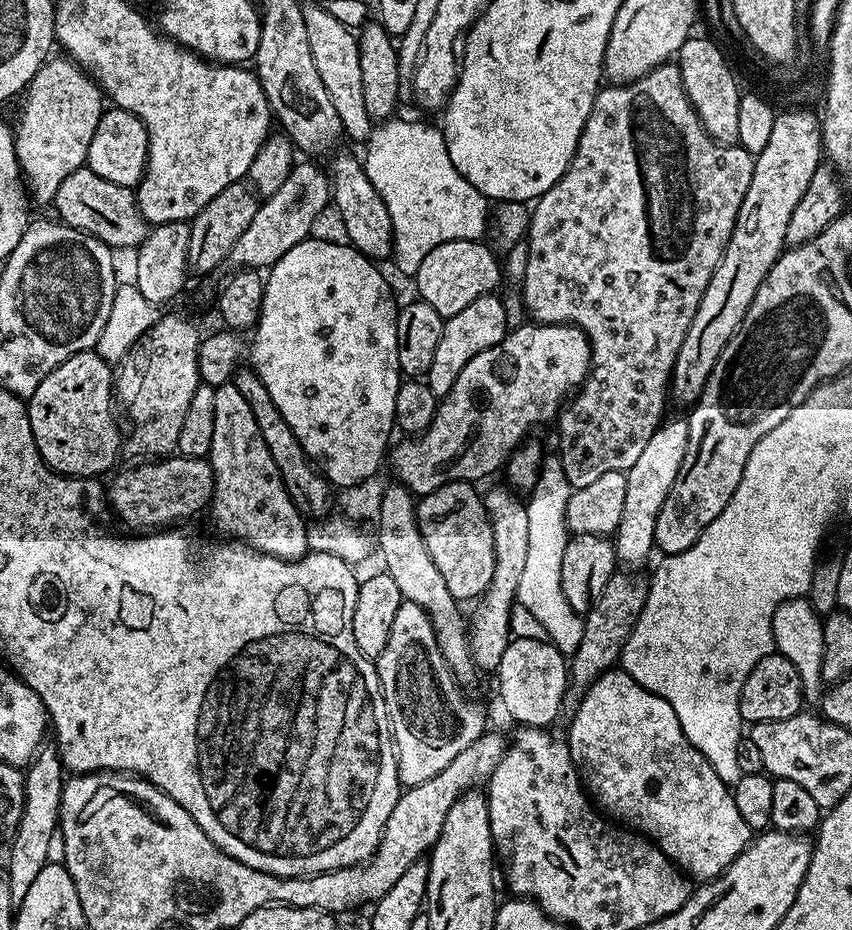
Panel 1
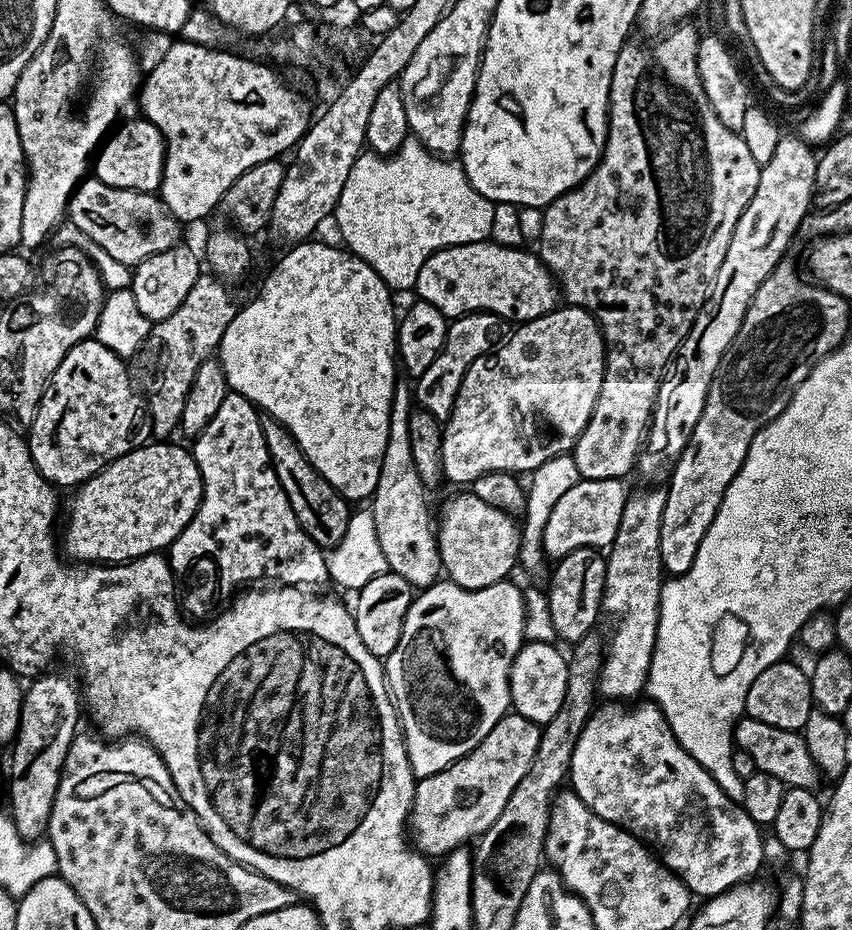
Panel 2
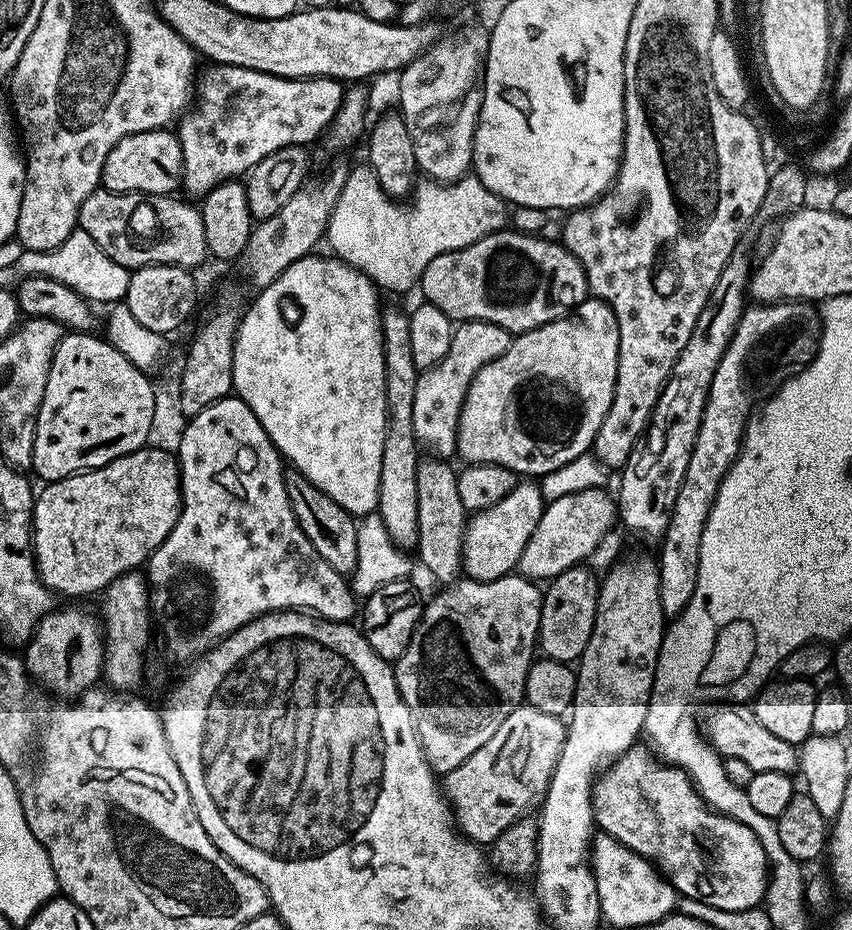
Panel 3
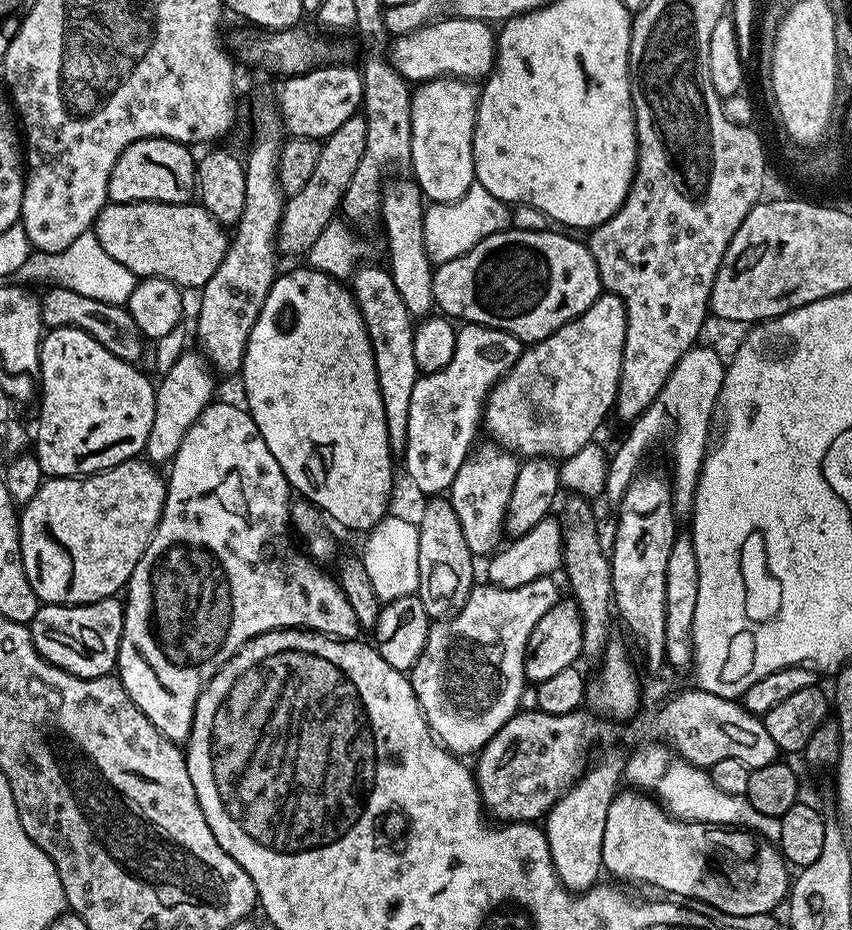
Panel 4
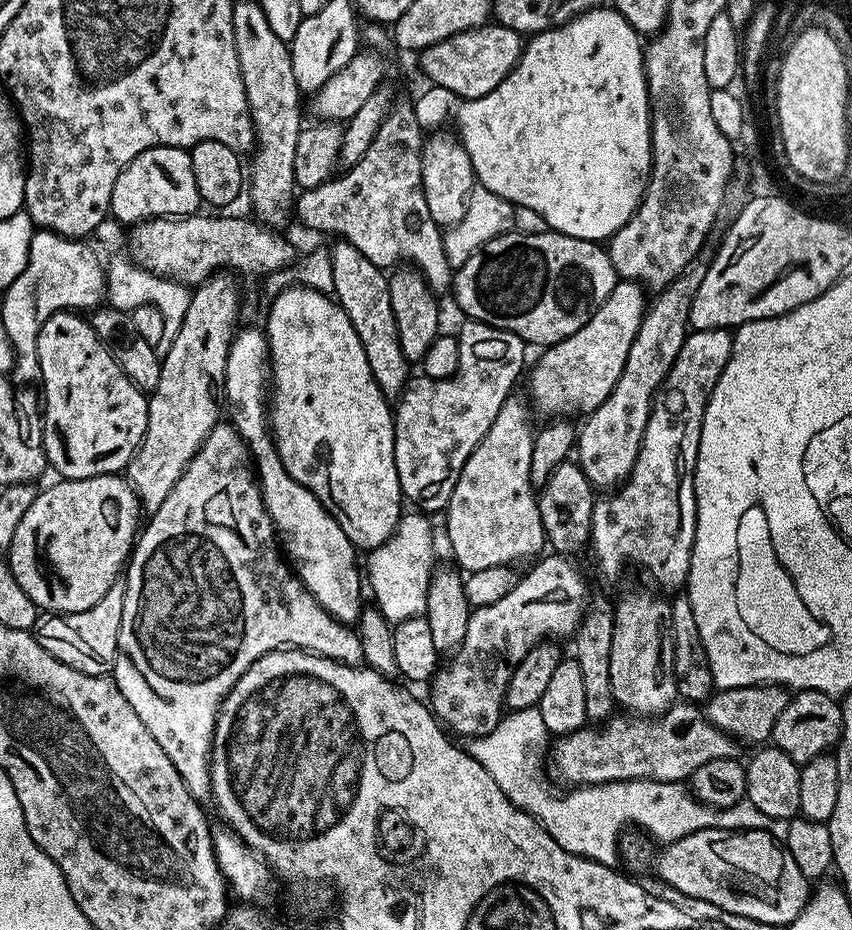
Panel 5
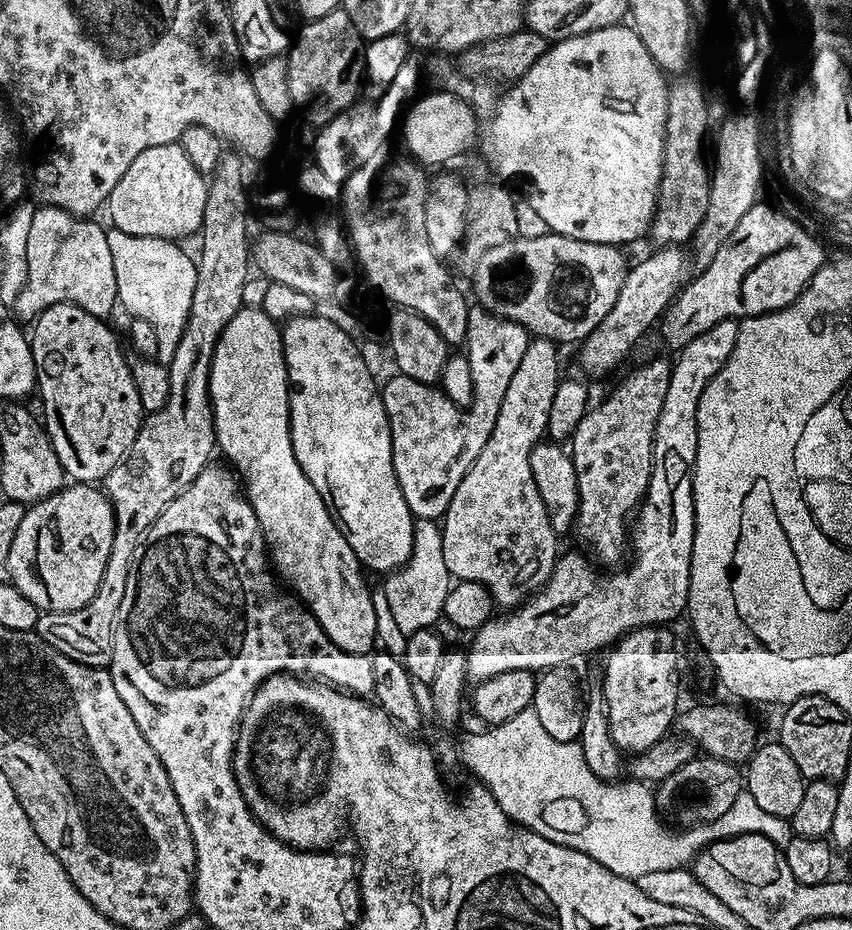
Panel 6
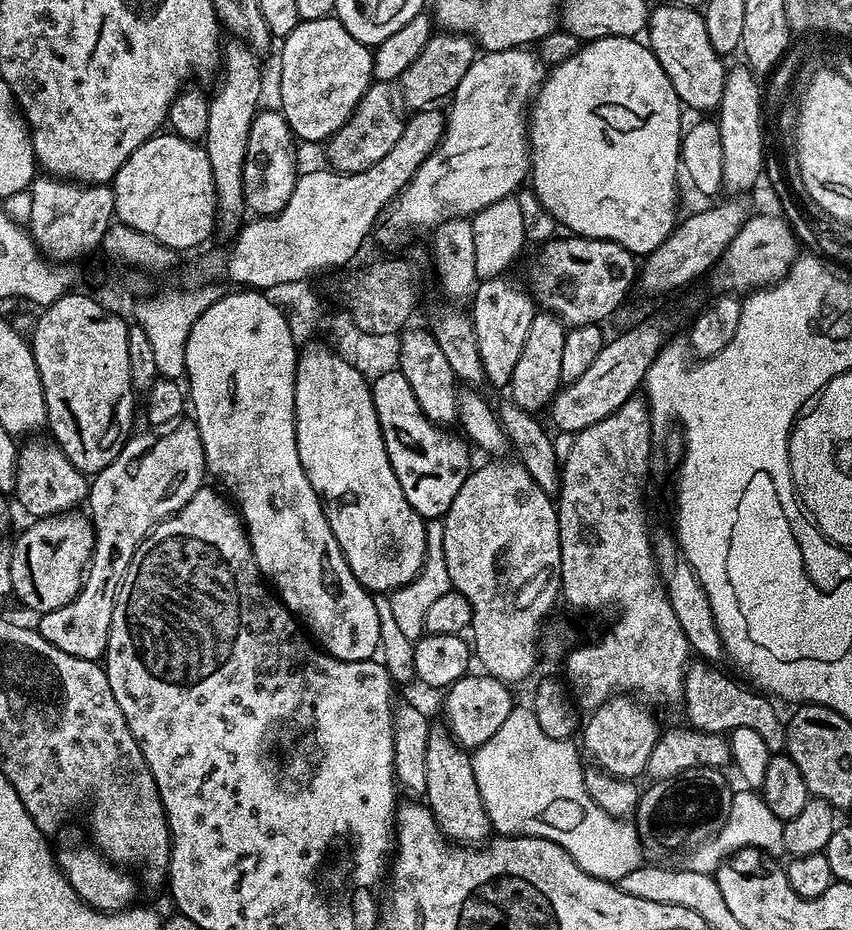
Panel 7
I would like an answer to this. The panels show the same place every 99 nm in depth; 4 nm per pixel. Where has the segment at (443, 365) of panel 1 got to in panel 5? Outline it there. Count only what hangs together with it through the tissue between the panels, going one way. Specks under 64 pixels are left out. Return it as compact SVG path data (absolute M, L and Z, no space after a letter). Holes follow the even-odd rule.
M465 319L458 331L458 370L445 380L431 380L423 374L409 379L404 393L394 404L394 462L398 470L398 482L405 501L425 514L433 514L447 509L450 494L454 494L454 482L458 482L458 474L462 474L462 466L466 466L466 458L486 438L486 430L494 426L494 418L498 418L498 410L502 410L502 402L513 395L516 379L525 371L524 351L526 345L518 334L510 334L506 330L498 330L498 326L490 326L486 322Z

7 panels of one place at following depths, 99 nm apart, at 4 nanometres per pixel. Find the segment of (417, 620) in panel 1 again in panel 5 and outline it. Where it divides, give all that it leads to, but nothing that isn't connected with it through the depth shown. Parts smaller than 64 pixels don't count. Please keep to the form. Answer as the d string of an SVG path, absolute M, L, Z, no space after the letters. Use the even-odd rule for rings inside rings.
M545 555L531 565L528 577L516 583L506 598L490 606L472 608L462 646L430 681L432 714L449 733L457 732L463 738L490 734L502 718L500 708L505 707L504 695L518 662L535 644L547 641L555 628L579 628L586 611L584 595L588 588L583 574L572 563L567 556Z

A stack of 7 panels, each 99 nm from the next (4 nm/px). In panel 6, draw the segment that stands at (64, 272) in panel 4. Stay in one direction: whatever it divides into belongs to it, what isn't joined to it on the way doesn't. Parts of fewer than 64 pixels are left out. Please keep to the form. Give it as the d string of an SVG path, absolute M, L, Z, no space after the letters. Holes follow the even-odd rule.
M109 227L107 233L110 258L114 258L114 278L118 278L119 307L125 308L129 317L150 322L158 338L155 359L168 365L190 314L196 285L196 260L188 257L175 240L126 234L113 227Z

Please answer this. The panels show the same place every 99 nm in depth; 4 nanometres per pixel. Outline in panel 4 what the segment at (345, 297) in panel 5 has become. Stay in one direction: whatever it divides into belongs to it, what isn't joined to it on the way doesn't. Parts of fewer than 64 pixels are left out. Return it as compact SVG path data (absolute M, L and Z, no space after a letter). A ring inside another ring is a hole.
M357 267L350 277L352 297L356 300L358 310L362 314L362 322L366 326L366 334L370 338L370 346L374 350L374 370L378 374L378 390L382 394L382 406L386 410L386 434L388 445L393 453L403 453L406 446L406 422L410 422L410 397L414 390L414 382L421 376L418 362L414 362L414 317L406 310L406 302L402 302L402 294L398 294L398 286L394 286L394 278L387 267Z

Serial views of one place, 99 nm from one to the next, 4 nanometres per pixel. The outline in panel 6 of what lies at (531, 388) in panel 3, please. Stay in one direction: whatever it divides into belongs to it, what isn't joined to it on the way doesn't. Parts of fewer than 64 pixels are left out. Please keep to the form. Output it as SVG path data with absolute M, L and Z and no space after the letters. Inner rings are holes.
M660 246L649 254L645 260L633 263L624 275L622 290L618 290L618 299L614 306L610 306L610 314L594 326L594 330L588 337L579 341L580 368L583 375L604 376L612 372L631 352L632 347L647 334L653 331L654 325L663 316L669 304L680 295L681 288L688 283L694 272L694 264L684 253L680 246Z

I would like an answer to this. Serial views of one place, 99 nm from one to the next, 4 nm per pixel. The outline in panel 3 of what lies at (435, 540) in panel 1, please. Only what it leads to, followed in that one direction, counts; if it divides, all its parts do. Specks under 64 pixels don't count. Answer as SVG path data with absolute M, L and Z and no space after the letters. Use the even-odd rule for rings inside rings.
M520 482L502 502L489 508L481 508L469 519L464 528L462 568L473 580L497 580L509 575L519 565L522 550L542 518L546 501L536 482Z

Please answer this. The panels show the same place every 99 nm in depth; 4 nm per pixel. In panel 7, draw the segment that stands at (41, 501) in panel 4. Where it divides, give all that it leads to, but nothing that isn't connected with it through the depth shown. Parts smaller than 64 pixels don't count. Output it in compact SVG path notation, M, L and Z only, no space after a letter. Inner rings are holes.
M73 510L70 512L62 512L59 516L46 516L43 518L36 518L31 521L32 525L21 534L17 540L14 540L12 544L12 561L10 562L10 578L12 579L12 591L14 593L15 599L23 607L28 608L31 612L37 614L43 614L45 612L53 612L58 610L62 606L66 606L73 600L77 594L80 593L80 587L84 585L84 574L88 571L88 560L92 557L92 547L96 541L96 535L92 532L92 521L87 515L79 516L81 513L79 511Z

